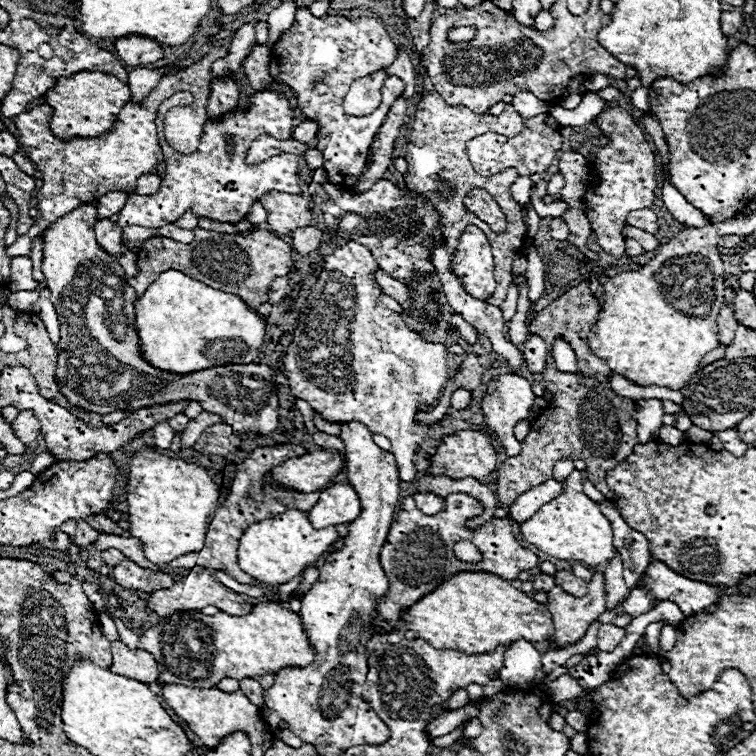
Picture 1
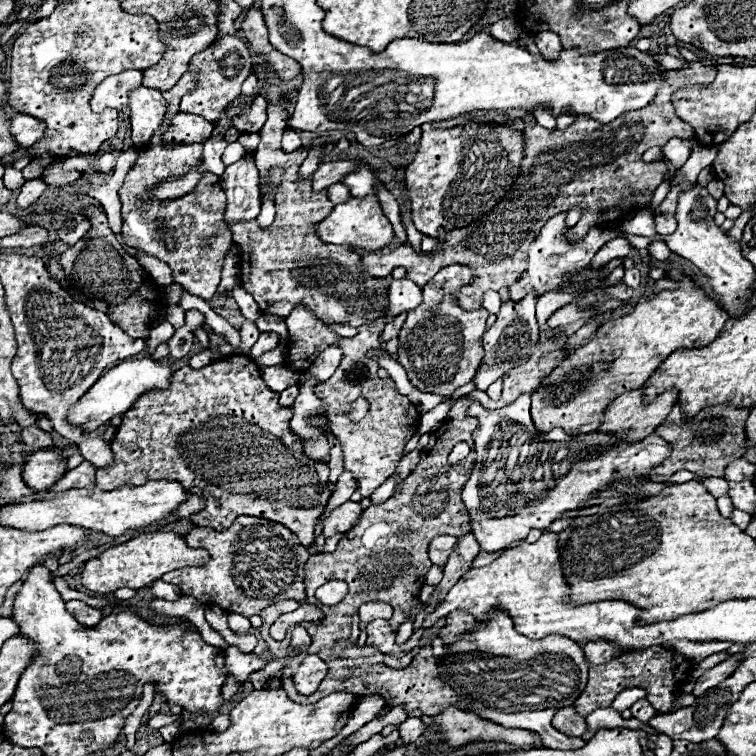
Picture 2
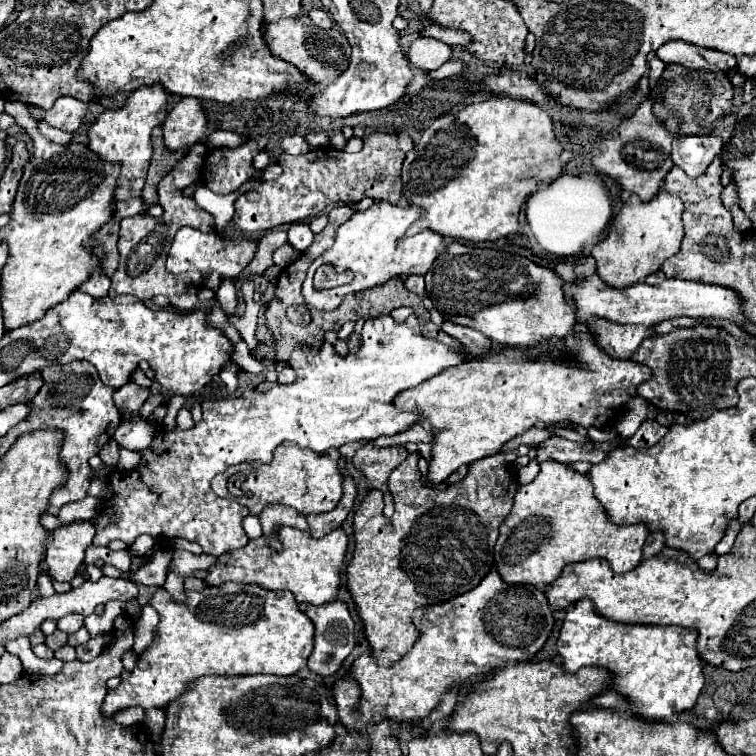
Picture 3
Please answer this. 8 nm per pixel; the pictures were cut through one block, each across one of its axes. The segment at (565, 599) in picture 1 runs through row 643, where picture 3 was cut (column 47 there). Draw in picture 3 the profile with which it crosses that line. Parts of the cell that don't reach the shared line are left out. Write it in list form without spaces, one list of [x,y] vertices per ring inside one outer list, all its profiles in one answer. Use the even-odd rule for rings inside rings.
[[[76,520],[54,530],[44,558],[46,568],[42,572],[56,582],[70,582],[84,560],[86,548],[92,544],[94,532],[96,528],[90,520]]]

